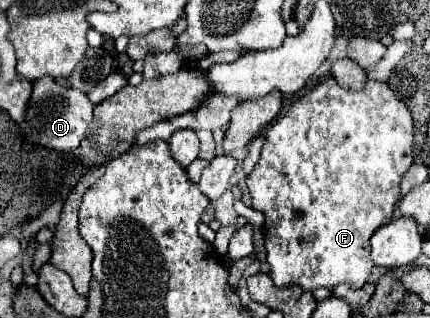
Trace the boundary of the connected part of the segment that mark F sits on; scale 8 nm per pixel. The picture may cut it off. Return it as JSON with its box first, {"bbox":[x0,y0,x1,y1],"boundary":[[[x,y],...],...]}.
{"bbox":[247,78,413,292],"boundary":[[[327,78],[321,84],[317,84],[313,90],[309,90],[305,96],[301,96],[289,108],[289,112],[283,118],[273,122],[267,136],[265,136],[265,146],[263,146],[261,158],[259,158],[255,170],[247,178],[247,186],[249,186],[249,192],[253,196],[253,208],[265,212],[263,234],[265,234],[267,262],[271,264],[271,280],[275,282],[275,286],[281,288],[287,284],[297,284],[309,292],[313,292],[315,288],[321,288],[321,286],[333,290],[341,282],[349,282],[355,288],[363,286],[367,282],[371,268],[373,268],[373,260],[369,256],[371,254],[369,238],[373,236],[373,230],[377,230],[381,224],[389,222],[393,216],[395,204],[401,198],[399,182],[401,182],[405,170],[409,170],[409,166],[413,164],[411,150],[413,150],[413,118],[411,118],[411,112],[405,106],[405,102],[401,102],[385,82],[377,82],[377,80],[369,80],[369,86],[363,90],[347,90],[347,88],[341,88],[335,78]]]}

